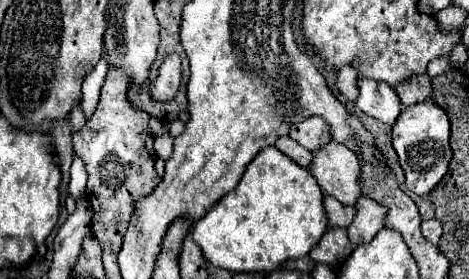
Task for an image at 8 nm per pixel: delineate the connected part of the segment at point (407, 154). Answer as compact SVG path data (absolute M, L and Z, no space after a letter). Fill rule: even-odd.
M435 104L435 110L407 110L405 108L393 126L393 148L405 172L407 188L419 196L427 196L445 176L449 160L451 160L447 114L437 104Z

